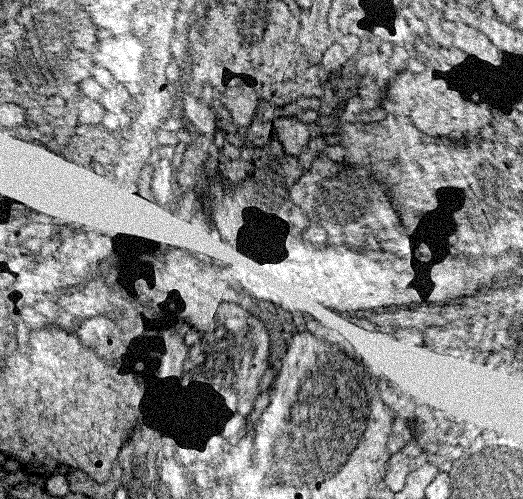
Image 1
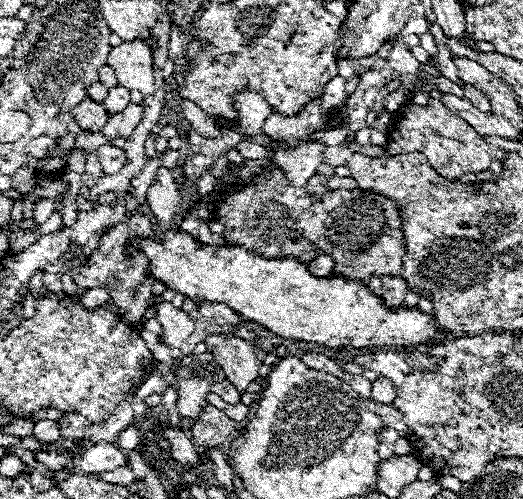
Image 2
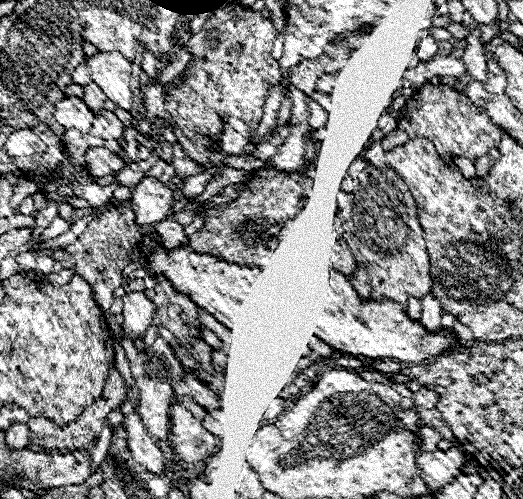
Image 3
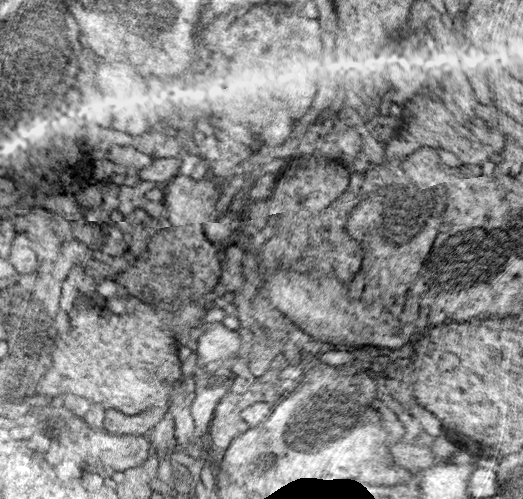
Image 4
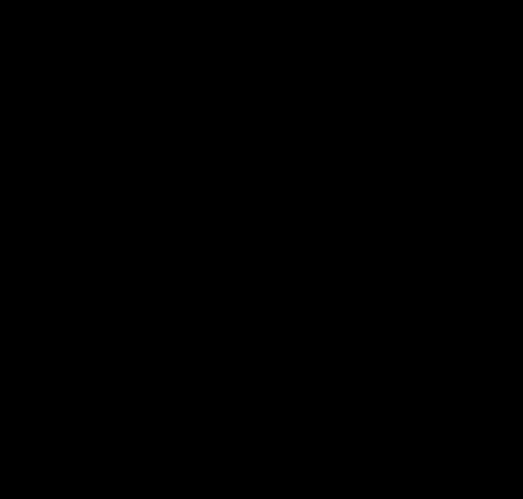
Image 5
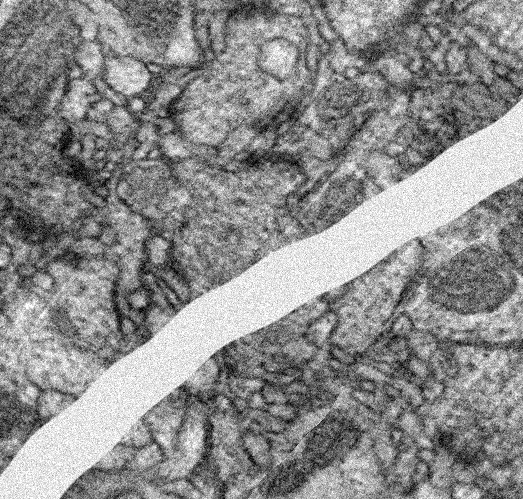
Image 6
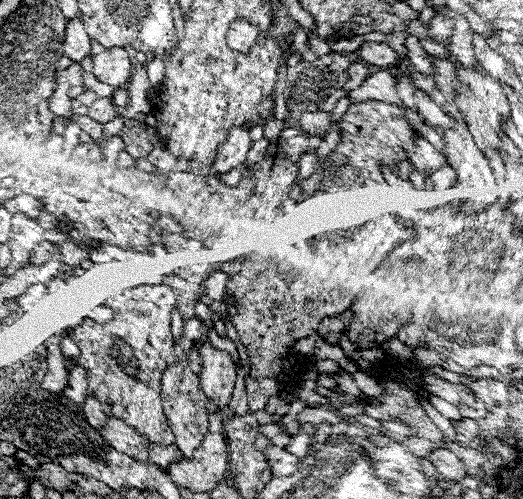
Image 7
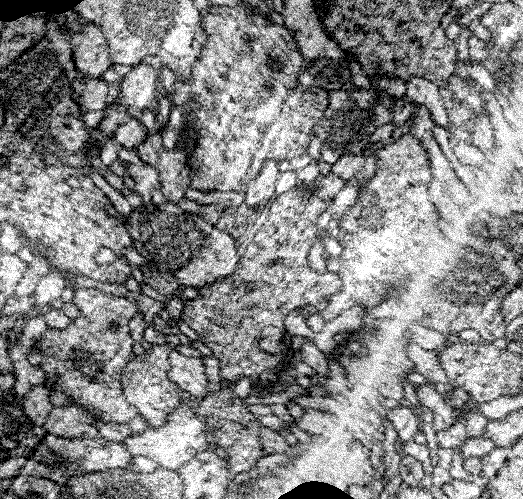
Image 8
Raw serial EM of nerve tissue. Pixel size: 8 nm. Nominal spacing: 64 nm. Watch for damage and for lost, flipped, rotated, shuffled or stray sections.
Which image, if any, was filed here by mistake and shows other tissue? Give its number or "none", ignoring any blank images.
none

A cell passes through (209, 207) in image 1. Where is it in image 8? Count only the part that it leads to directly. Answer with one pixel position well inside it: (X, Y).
(239, 319)

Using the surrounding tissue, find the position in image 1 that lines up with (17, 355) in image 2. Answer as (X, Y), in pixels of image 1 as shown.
(18, 401)

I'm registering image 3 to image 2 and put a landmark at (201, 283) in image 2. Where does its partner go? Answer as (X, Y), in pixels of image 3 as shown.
(165, 269)

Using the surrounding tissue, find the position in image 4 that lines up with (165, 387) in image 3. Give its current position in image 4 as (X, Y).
(223, 391)

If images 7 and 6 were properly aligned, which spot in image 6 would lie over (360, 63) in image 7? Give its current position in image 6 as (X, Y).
(382, 85)

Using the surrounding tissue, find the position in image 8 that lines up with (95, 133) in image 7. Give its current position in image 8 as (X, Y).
(129, 162)

